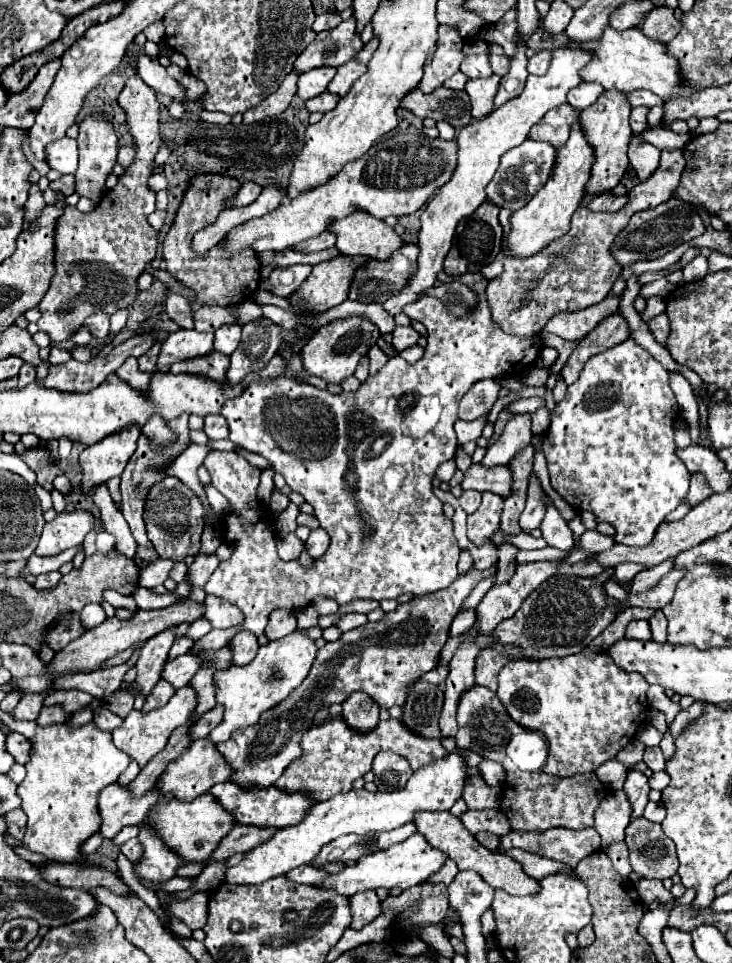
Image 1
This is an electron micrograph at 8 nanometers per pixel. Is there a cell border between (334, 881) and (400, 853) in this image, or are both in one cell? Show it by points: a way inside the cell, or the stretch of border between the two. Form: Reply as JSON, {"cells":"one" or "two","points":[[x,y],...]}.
{"cells":"one","points":[[369,871]]}

